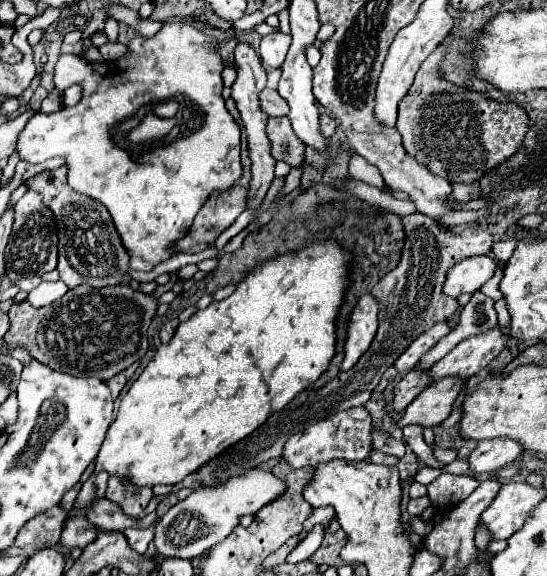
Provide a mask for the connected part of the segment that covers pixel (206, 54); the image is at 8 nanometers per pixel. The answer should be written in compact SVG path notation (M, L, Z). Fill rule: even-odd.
M165 22L153 38L135 36L129 42L129 54L117 62L91 64L75 54L61 54L55 68L55 86L65 90L71 84L81 84L83 98L73 108L63 108L53 114L33 114L17 138L17 156L29 164L39 164L53 156L65 156L69 166L69 186L75 192L95 198L109 210L119 238L129 252L129 266L133 270L149 272L175 254L175 242L189 232L193 218L205 200L217 190L227 190L241 176L241 130L227 112L225 100L221 96L223 58L217 52L217 46L191 22ZM175 96L189 96L197 104L199 112L203 114L203 126L186 137L177 138L171 144L149 150L139 160L133 160L129 154L125 156L125 148L119 148L113 138L113 130L123 120L137 114L139 108L159 104Z

